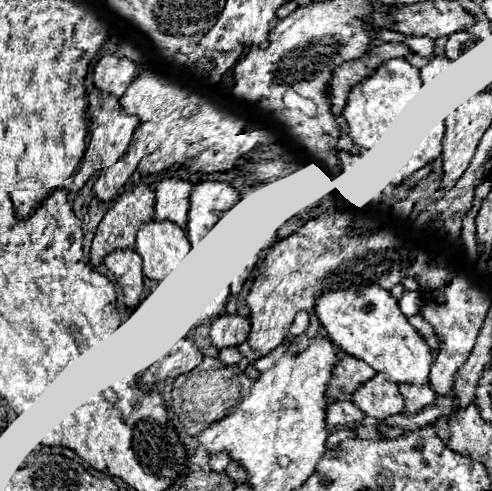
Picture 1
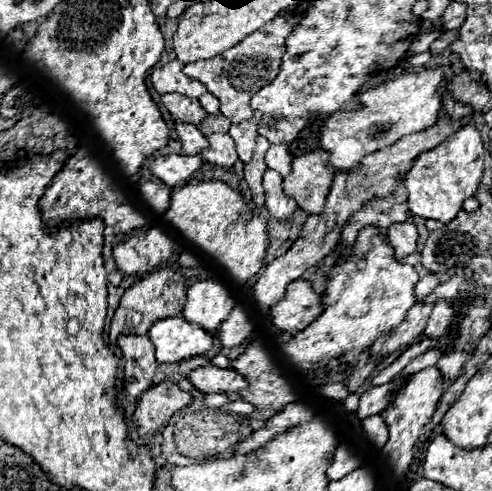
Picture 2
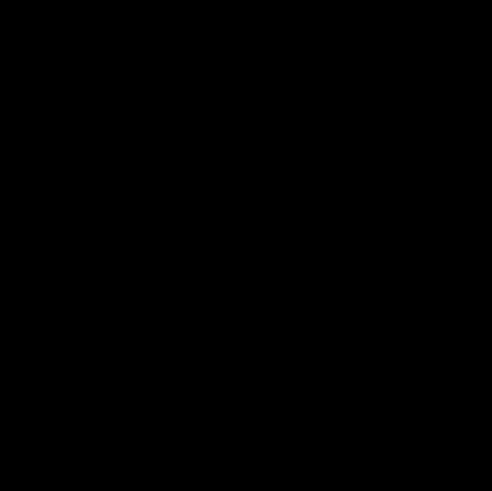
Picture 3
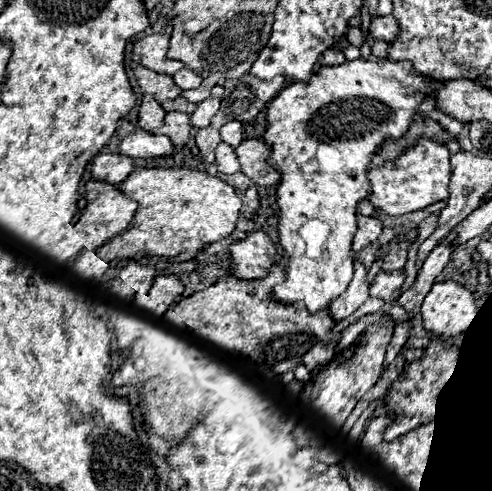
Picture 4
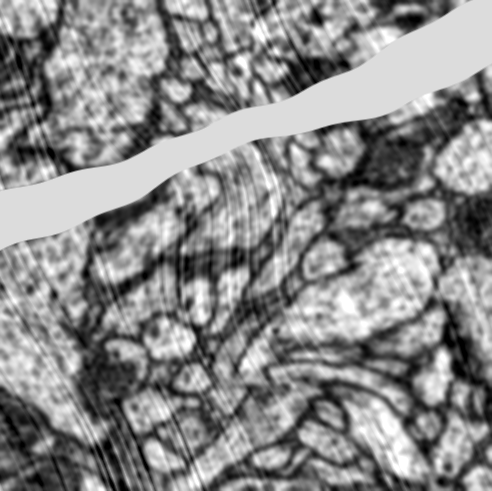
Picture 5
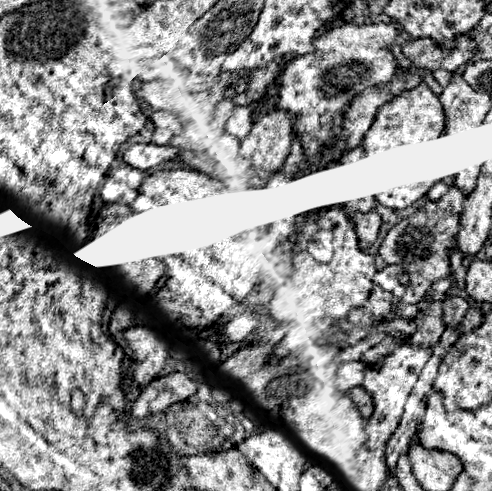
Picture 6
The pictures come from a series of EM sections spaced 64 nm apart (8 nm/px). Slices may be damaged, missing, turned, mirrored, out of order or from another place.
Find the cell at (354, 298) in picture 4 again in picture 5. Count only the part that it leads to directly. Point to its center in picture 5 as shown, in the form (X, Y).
(418, 336)

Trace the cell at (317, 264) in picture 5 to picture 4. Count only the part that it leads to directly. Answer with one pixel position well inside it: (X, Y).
(250, 260)

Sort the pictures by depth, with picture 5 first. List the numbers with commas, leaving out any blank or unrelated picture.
5, 2, 6, 1, 4

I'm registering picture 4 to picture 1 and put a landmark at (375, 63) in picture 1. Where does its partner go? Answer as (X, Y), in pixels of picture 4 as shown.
(411, 140)

